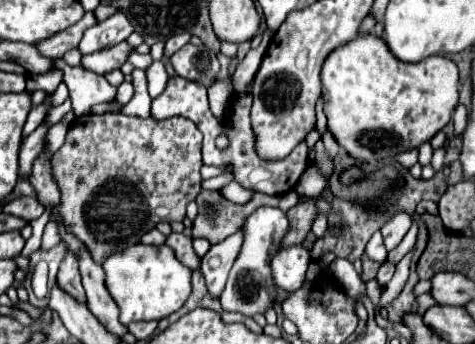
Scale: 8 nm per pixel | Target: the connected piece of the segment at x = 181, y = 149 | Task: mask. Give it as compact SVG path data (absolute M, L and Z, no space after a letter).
M123 113L81 115L69 131L63 147L55 151L51 165L61 189L63 221L91 249L95 261L103 263L111 253L127 249L141 241L141 235L151 231L159 221L183 221L185 209L201 193L201 133L185 117L169 117L155 121L153 117L129 117Z

